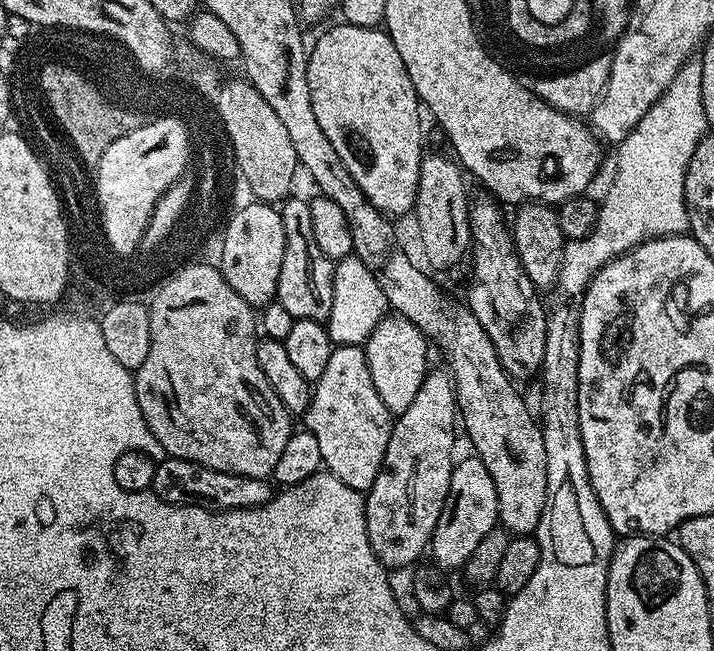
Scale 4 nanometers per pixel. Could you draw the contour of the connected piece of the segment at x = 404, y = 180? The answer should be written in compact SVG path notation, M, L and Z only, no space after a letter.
M337 22L329 32L320 32L308 54L308 81L318 126L338 150L338 158L346 162L362 194L389 218L411 213L416 207L420 162L426 155L420 137L422 105L387 31Z

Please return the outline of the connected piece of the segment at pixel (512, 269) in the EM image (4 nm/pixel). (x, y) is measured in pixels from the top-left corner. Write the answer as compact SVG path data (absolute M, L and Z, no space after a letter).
M473 203L468 209L470 214L470 226L472 227L472 246L470 249L470 261L472 260L472 281L468 284L468 298L466 305L478 318L490 341L494 344L494 350L501 360L501 364L513 381L528 380L532 375L539 373L544 367L544 355L546 354L546 322L548 312L546 304L540 301L541 293L534 282L527 277L526 270L520 265L519 256L513 244L513 233L509 225L504 225L504 216L500 213L501 205Z

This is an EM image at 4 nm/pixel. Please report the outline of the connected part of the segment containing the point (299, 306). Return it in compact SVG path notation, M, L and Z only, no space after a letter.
M289 198L280 208L282 230L286 234L286 250L282 254L282 274L278 274L276 300L296 320L327 321L330 306L334 303L334 262L322 254L318 241L314 239L314 225L310 219L310 203L307 199Z

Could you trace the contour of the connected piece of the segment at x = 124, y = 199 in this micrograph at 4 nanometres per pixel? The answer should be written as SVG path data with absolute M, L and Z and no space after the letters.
M171 121L162 124L153 124L143 129L135 136L127 137L123 142L114 141L101 158L100 164L94 168L94 193L102 202L102 222L108 224L109 237L117 248L126 250L140 236L140 228L148 222L148 215L152 213L155 204L162 198L163 192L171 186L186 171L184 157L184 141L180 127Z

